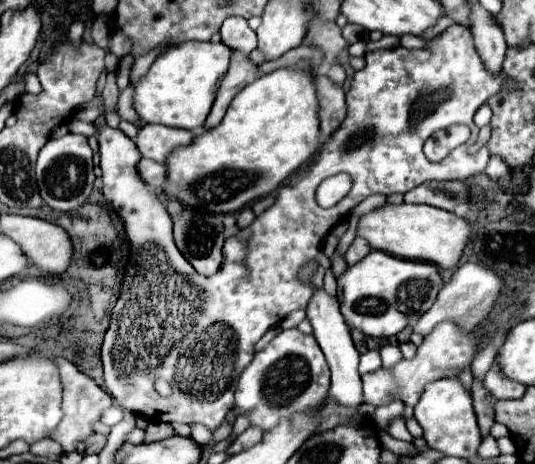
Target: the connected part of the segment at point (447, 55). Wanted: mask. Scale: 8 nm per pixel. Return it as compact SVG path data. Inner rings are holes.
M449 27L427 49L377 49L367 53L365 61L365 69L357 71L351 81L351 89L347 93L347 117L341 123L341 129L325 137L321 143L323 149L313 155L311 163L301 173L293 175L287 185L279 187L277 201L265 213L261 213L247 229L239 229L225 241L221 269L211 277L199 275L175 247L171 215L167 213L163 201L147 189L147 185L141 181L141 175L137 173L137 163L141 161L137 145L119 129L111 129L105 125L99 131L97 139L103 171L103 197L107 207L111 207L121 217L125 225L125 237L129 241L129 263L125 267L121 293L111 311L111 323L101 347L105 391L125 411L131 411L147 419L149 423L201 423L207 429L215 431L225 421L227 413L235 407L235 383L241 375L241 369L245 369L245 365L249 365L249 361L253 359L255 343L273 325L279 325L287 313L305 309L307 301L313 295L313 289L323 285L323 273L331 261L323 255L321 243L333 225L349 217L351 209L369 195L407 193L409 189L425 181L463 181L487 167L487 147L481 147L475 155L469 155L467 151L477 141L479 131L473 123L473 115L489 97L501 93L505 87L507 91L513 91L517 89L517 85L513 85L513 81L509 81L505 73L491 75L489 71L485 71L485 65L473 45L473 35L467 27ZM457 123L463 123L471 129L471 139L453 149L443 161L431 163L423 153L423 143L435 131L447 129L449 125ZM341 171L351 175L353 189L335 207L319 207L315 201L315 189L323 179ZM309 261L317 261L319 267L313 281L303 283L299 281L299 269ZM173 333L179 333L183 337L179 341L173 341ZM157 377L169 381L173 389L169 397L161 397L155 391Z

